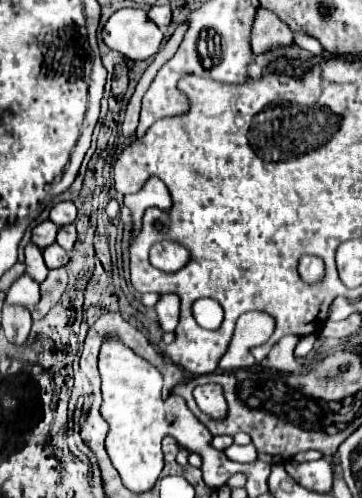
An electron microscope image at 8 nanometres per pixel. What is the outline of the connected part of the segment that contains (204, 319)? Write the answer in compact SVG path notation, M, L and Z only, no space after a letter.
M201 298L192 306L196 322L207 330L216 330L221 326L224 312L220 304L211 298Z

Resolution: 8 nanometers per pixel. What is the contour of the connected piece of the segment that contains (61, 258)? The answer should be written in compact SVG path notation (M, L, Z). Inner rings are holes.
M52 244L52 246L48 246L48 248L44 248L42 250L44 252L44 262L46 262L46 266L52 270L52 268L62 268L70 258L68 258L68 254L58 246L58 244Z

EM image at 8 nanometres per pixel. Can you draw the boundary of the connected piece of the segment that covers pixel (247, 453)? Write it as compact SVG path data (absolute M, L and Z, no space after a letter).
M232 444L230 448L224 450L224 454L234 460L234 462L254 462L258 458L256 454L256 448L252 444L246 444L246 446L238 446L238 444Z

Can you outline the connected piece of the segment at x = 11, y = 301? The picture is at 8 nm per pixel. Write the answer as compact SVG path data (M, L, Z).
M22 274L12 286L10 290L6 292L6 306L26 306L26 308L32 308L40 302L40 290L38 290L38 284L28 276L28 274Z

